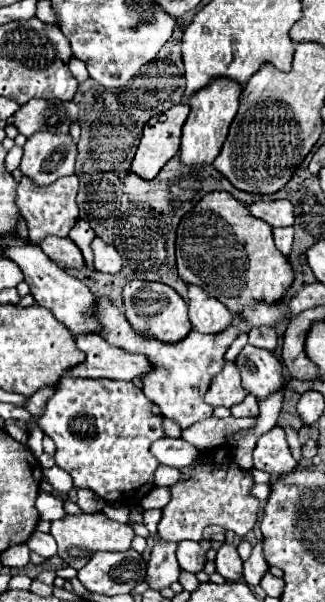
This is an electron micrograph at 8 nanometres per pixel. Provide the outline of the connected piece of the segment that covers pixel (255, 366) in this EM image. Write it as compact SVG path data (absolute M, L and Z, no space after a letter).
M245 345L235 359L235 365L241 371L243 389L257 399L267 399L269 395L283 391L283 363L271 351Z

